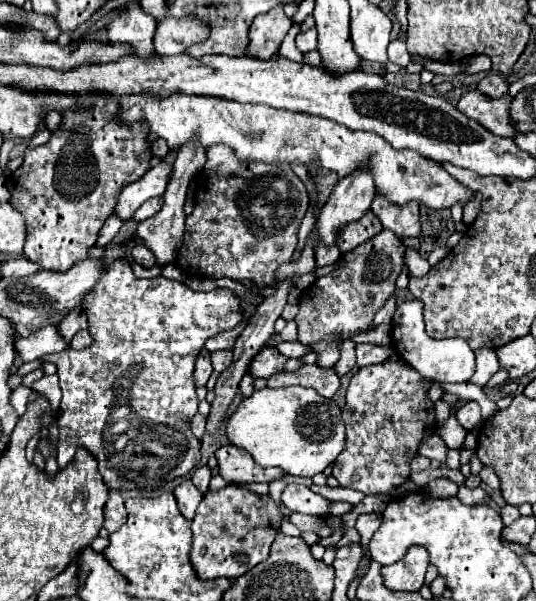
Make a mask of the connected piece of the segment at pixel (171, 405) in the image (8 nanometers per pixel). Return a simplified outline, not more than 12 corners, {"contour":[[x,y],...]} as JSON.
{"contour":[[111,261],[93,345],[45,355],[57,463],[157,491],[199,465],[193,365],[229,289]]}

